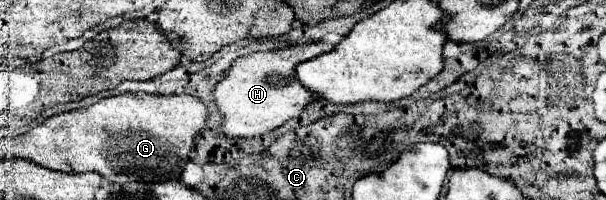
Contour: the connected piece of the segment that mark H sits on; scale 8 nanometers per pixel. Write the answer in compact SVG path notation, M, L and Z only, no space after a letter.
M307 42L307 44L293 44L279 50L255 52L235 60L227 76L215 86L215 104L223 114L223 132L233 138L255 138L267 132L273 132L281 124L291 118L297 118L301 110L313 100L313 92L301 86L295 74L295 66L307 62L315 56L331 52L335 44L329 42Z

